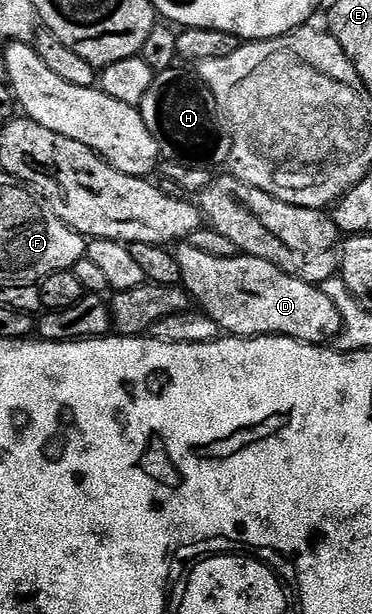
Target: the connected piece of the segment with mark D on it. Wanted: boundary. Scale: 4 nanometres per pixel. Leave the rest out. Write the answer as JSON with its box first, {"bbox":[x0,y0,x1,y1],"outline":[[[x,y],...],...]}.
{"bbox":[174,242,343,346],"outline":[[[183,242],[174,249],[175,257],[177,258],[177,266],[181,266],[181,284],[186,288],[190,294],[192,301],[201,309],[203,313],[209,318],[213,318],[213,322],[217,322],[217,326],[227,334],[232,336],[292,336],[295,340],[303,340],[306,344],[318,344],[320,346],[326,345],[328,342],[334,341],[335,337],[339,335],[339,331],[343,329],[341,322],[341,314],[337,310],[337,306],[333,306],[329,294],[325,294],[322,287],[310,284],[304,280],[298,280],[296,276],[285,274],[277,266],[273,266],[273,262],[265,262],[256,256],[248,256],[246,254],[231,254],[235,256],[215,256],[214,251],[202,252],[197,250],[194,243]]]}

